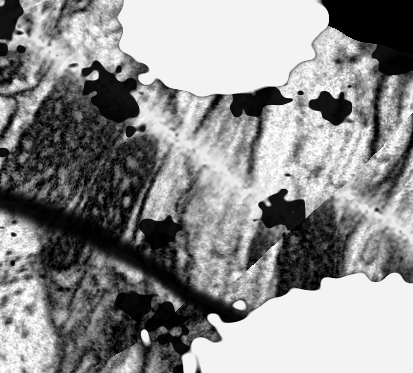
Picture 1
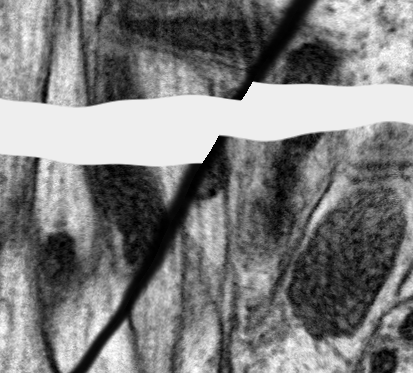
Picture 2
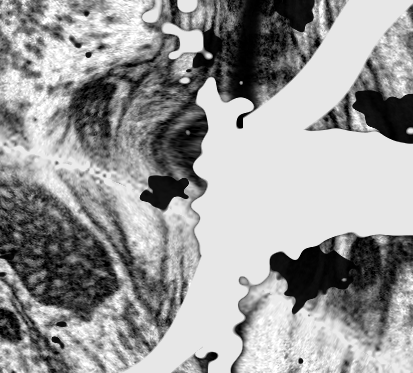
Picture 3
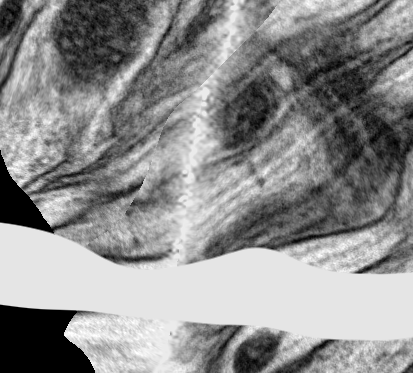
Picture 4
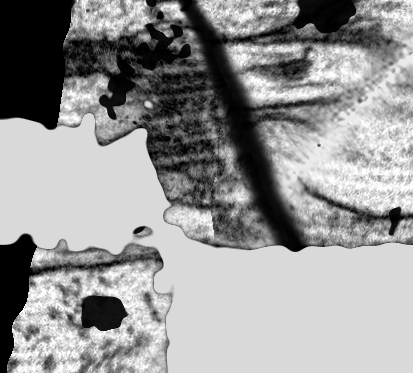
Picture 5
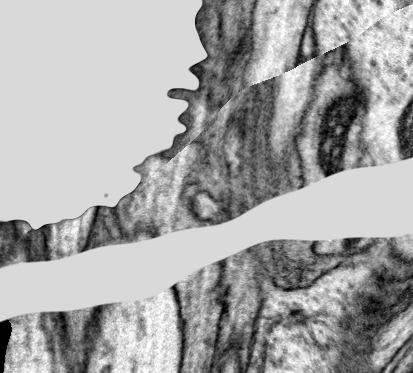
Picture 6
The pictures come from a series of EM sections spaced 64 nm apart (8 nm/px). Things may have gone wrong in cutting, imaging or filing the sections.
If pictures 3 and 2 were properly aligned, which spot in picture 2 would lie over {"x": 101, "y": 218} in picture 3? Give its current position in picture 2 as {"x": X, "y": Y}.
{"x": 290, "y": 241}

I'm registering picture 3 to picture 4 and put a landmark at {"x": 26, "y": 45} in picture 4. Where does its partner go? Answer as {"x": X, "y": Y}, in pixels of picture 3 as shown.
{"x": 38, "y": 321}

